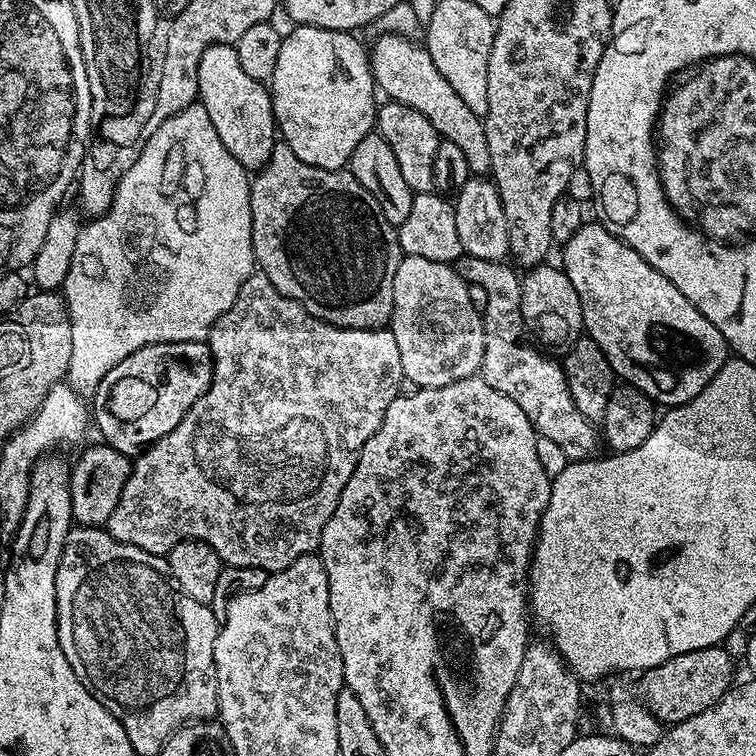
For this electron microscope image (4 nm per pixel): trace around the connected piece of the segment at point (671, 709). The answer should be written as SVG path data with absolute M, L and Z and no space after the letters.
M724 646L690 650L686 654L678 654L658 666L647 669L639 677L639 699L665 726L681 724L686 718L694 718L694 714L702 714L702 710L710 710L733 687L732 665L734 659Z

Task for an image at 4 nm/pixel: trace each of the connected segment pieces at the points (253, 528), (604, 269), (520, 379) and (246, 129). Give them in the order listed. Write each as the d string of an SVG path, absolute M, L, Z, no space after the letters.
M259 270L253 271L252 276L246 278L234 306L230 306L230 310L226 310L226 314L214 322L206 343L212 351L210 386L202 398L190 406L186 418L182 418L182 422L178 422L170 434L147 445L135 457L132 473L126 480L118 506L114 506L114 514L110 514L106 531L118 542L133 544L155 556L167 557L168 551L183 540L201 540L216 551L220 561L227 567L258 566L270 574L280 572L290 566L290 562L313 555L319 549L322 530L326 522L330 522L330 514L334 514L334 506L338 506L338 498L346 482L350 482L350 474L354 474L362 446L370 434L378 430L378 426L385 420L386 410L401 393L400 386L403 386L405 379L398 344L390 328L340 328L318 319L298 302L282 295L272 285L270 278L266 278Z
M584 223L574 238L562 246L562 267L570 282L574 282L574 290L578 290L584 319L583 331L598 342L598 346L602 346L602 354L606 354L613 373L623 383L633 384L660 406L688 404L729 360L730 349L726 338L722 338L718 326L706 319L688 301L686 294L674 286L674 282L662 278L662 274L658 274L658 270L654 270L654 266L643 260L625 240L619 240L611 228L600 224Z
M468 256L463 264L462 275L465 281L482 286L488 299L487 309L483 313L484 349L479 375L490 386L494 386L494 390L506 394L506 398L514 398L514 402L518 402L522 409L522 414L530 418L537 433L556 442L569 462L593 459L597 455L596 443L599 445L602 440L597 425L586 419L578 406L574 406L563 367L557 361L555 364L550 357L543 356L535 343L532 345L524 341L526 322L522 318L521 277L517 269L508 262L473 256Z
M215 44L202 54L198 62L198 100L203 104L222 146L249 170L259 170L270 162L270 154L278 142L276 115L272 109L272 93L261 81L250 78L238 66L238 54L231 44Z

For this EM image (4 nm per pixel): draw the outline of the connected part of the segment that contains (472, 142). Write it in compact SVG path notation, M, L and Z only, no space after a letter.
M383 35L370 44L372 79L375 80L377 89L383 95L385 92L388 100L426 114L441 140L454 142L454 146L458 146L462 154L466 154L469 173L480 178L487 177L492 171L492 162L483 119L474 114L474 110L470 110L470 106L466 106L466 102L458 98L457 92L450 87L450 82L446 82L446 78L438 74L438 66L434 66L434 58L430 58L423 43L407 36Z

